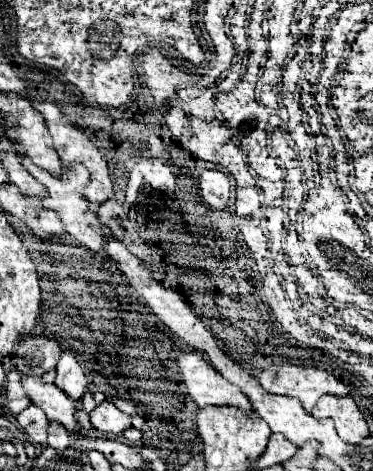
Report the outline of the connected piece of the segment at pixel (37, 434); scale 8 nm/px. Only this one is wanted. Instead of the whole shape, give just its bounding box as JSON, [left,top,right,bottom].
[16,405,48,445]

